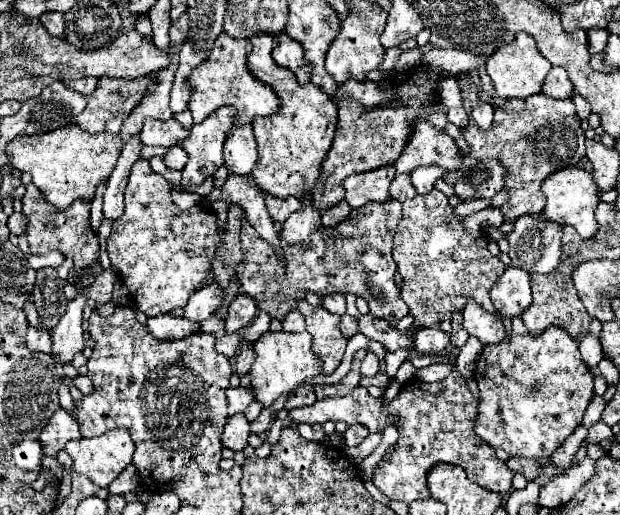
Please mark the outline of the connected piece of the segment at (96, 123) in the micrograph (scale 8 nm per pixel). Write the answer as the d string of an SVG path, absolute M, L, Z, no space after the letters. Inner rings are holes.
M103 76L99 78L97 82L97 88L91 96L85 96L87 100L87 108L75 116L71 122L85 128L87 132L111 132L111 134L117 134L121 130L121 124L123 120L129 116L129 112L143 100L143 96L147 96L151 90L151 86L155 84L155 78L149 78L149 76L143 76L143 78L137 78L137 80L123 80L123 78L109 78L109 76Z

